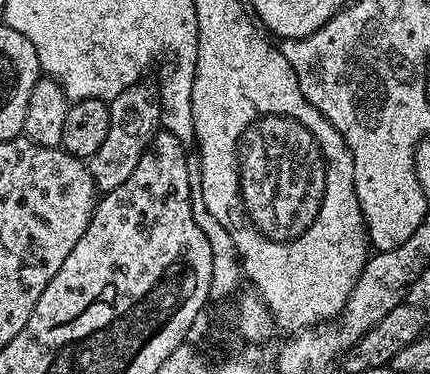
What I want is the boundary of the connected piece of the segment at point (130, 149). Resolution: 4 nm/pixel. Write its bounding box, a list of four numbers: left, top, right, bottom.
[87,85,161,192]

